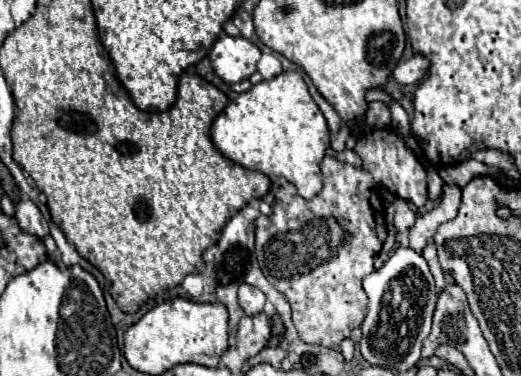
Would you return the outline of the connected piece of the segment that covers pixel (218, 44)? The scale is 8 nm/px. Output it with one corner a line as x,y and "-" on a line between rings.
222,34
210,48
214,72
228,84
242,82
256,72
260,48
242,36

